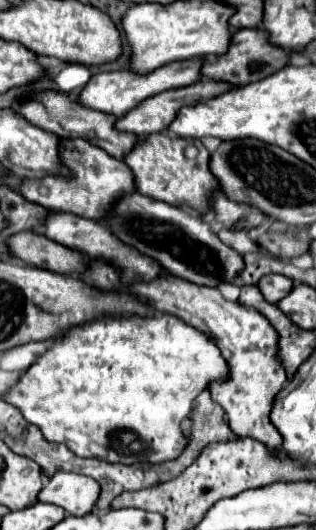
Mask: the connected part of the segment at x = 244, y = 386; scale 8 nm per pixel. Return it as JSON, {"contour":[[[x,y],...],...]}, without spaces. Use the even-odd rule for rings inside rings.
{"contour":[[[162,274],[152,282],[136,282],[126,290],[146,300],[150,308],[172,314],[204,332],[220,348],[222,358],[230,366],[230,378],[210,386],[212,400],[224,408],[230,430],[238,438],[254,438],[266,444],[270,454],[278,454],[282,436],[270,422],[270,412],[276,394],[282,390],[282,384],[286,384],[288,378],[282,362],[278,360],[278,332],[272,328],[272,324],[260,312],[248,310],[238,302],[224,300],[218,288],[190,284],[188,280],[168,274]]]}

